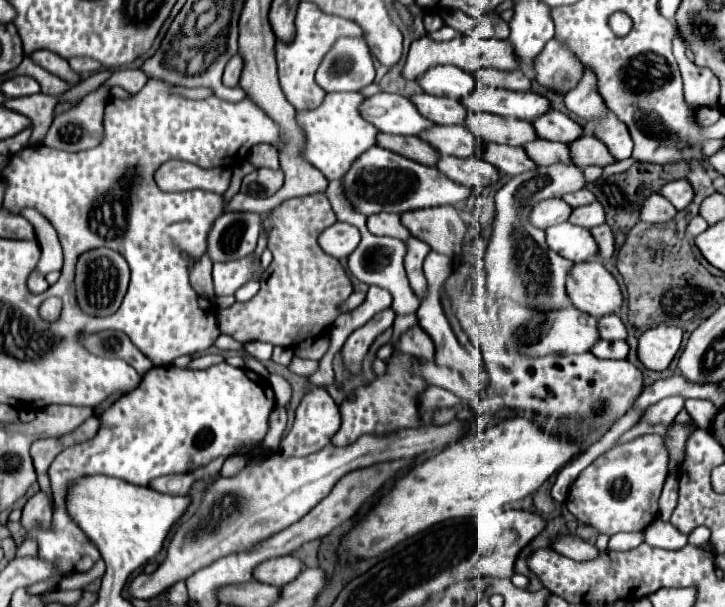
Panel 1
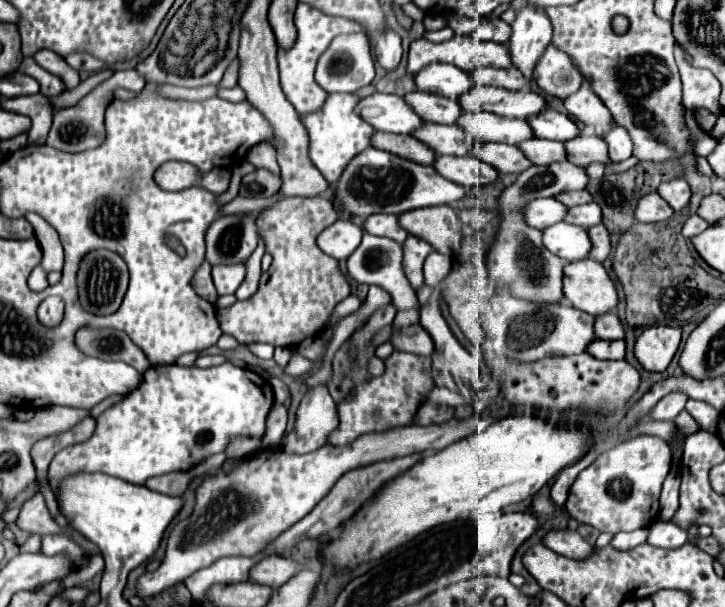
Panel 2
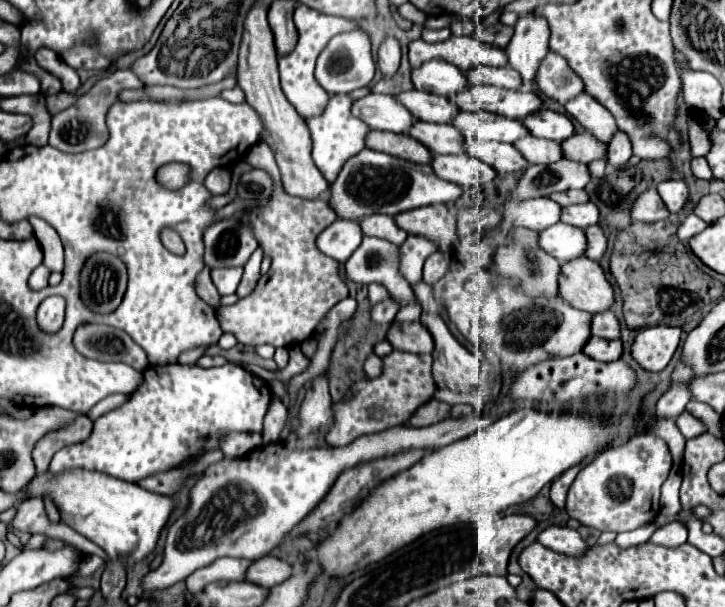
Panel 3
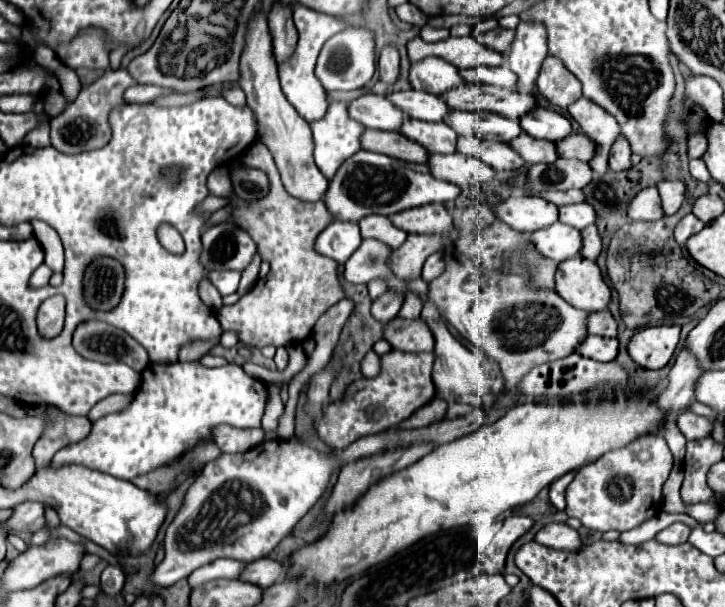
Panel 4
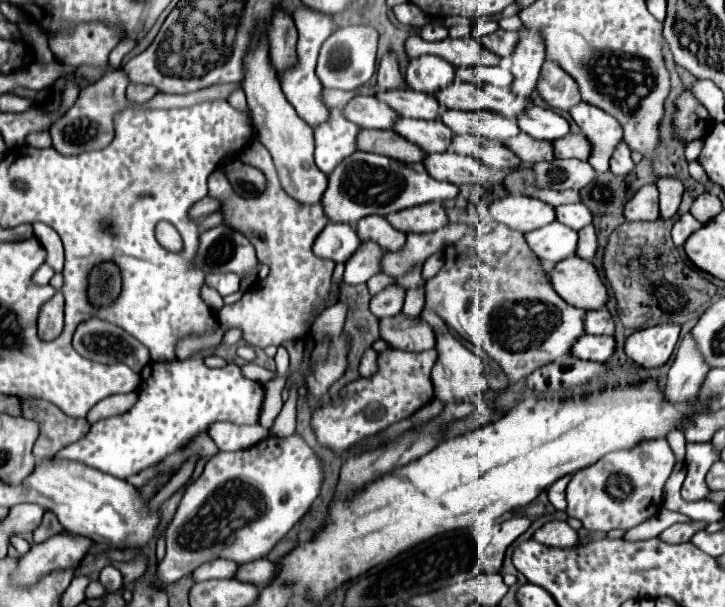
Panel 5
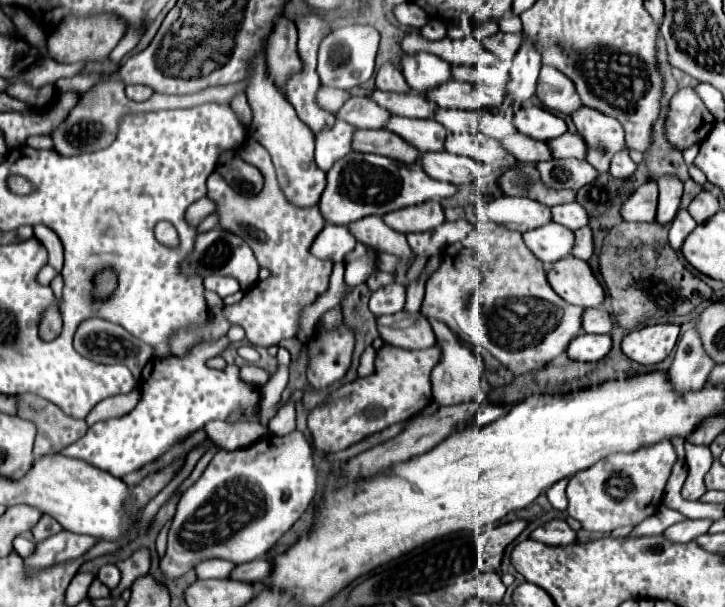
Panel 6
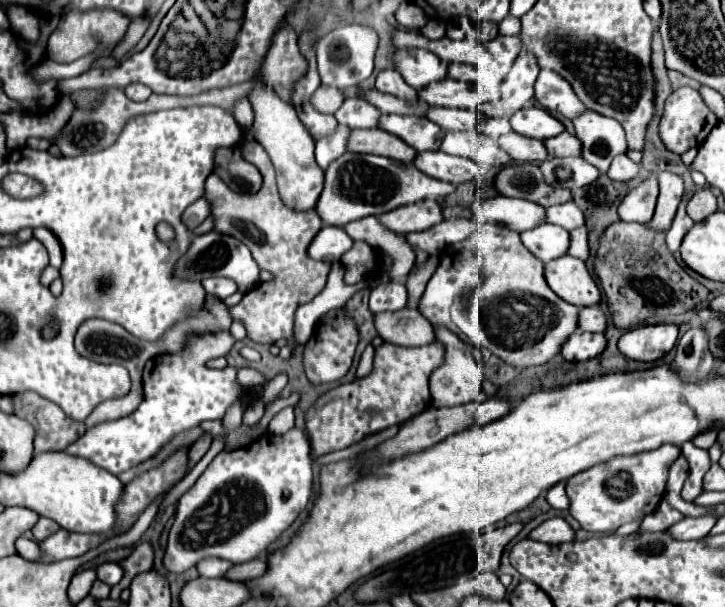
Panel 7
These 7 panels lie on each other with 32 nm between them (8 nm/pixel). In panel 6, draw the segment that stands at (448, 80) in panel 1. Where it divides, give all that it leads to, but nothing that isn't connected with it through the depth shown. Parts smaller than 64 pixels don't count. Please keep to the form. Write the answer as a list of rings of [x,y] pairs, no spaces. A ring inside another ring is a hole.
[[[402,52],[400,70],[408,86],[418,94],[428,92],[430,88],[450,80],[450,64],[428,52],[418,52],[418,54]]]

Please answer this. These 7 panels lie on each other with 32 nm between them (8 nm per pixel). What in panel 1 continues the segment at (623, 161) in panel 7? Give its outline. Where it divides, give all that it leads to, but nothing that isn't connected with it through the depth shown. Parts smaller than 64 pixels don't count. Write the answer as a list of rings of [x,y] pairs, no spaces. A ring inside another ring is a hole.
[[[608,112],[606,120],[596,124],[594,132],[608,146],[614,160],[624,160],[632,156],[632,138],[628,136],[628,128],[624,128],[624,124],[620,124],[620,120],[612,116],[612,112]]]

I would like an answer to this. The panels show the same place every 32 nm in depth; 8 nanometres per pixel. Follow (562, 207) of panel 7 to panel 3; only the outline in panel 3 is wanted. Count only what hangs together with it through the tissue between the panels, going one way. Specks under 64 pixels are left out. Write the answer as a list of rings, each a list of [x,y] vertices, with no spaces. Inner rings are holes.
[[[592,202],[566,206],[566,208],[562,208],[560,220],[584,230],[584,228],[588,228],[588,224],[598,224],[598,212],[596,212],[596,206]]]

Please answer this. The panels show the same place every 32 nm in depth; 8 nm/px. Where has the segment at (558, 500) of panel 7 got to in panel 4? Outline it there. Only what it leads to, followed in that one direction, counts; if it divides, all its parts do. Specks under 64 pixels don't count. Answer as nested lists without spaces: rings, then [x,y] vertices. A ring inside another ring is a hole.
[[[570,472],[568,476],[562,476],[560,480],[556,480],[552,486],[550,486],[550,502],[558,508],[558,510],[564,510],[566,508],[566,488],[568,488],[568,484],[572,482],[572,476],[574,476],[576,472]]]

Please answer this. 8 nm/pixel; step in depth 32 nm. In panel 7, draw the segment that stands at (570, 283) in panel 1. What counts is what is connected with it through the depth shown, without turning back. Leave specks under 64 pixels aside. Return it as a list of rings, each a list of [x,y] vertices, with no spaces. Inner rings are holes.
[[[568,254],[550,260],[544,264],[544,278],[562,300],[574,306],[596,306],[600,302],[600,288],[582,260]]]

